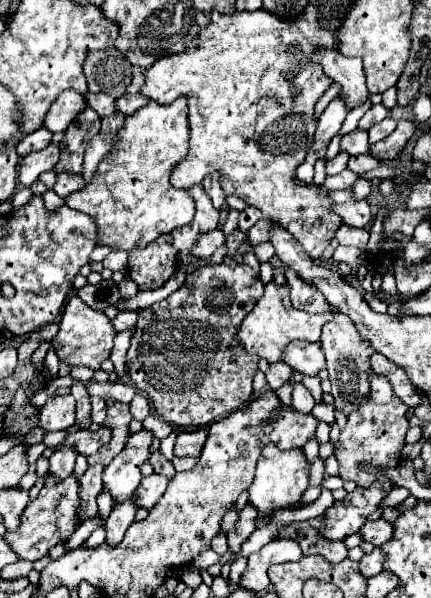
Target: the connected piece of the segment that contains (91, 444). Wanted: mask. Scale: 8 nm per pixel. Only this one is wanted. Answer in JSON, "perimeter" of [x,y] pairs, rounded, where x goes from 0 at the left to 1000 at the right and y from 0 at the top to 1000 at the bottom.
{"perimeter":[[[232,716],[227,722],[213,722],[213,719],[181,719],[181,722],[167,722],[158,726],[158,732],[125,746],[121,753],[135,753],[135,749],[172,749],[181,759],[190,763],[213,763],[218,756],[227,756],[227,749],[237,742],[246,742],[255,736],[255,719],[251,716]]]}

